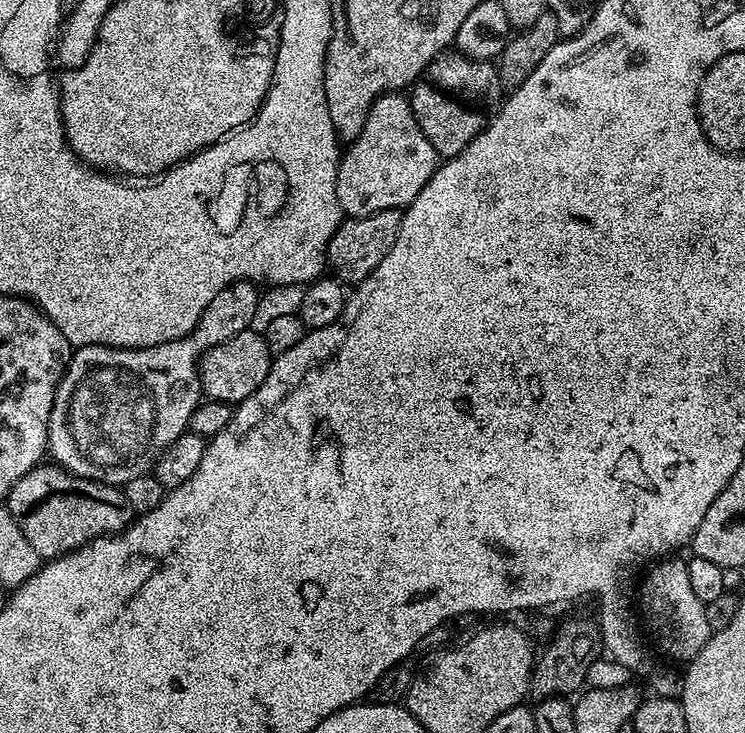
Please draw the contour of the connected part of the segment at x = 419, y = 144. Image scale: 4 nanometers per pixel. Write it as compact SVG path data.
M404 94L380 96L372 103L362 130L341 155L336 179L340 211L355 218L391 208L403 209L411 204L422 186L426 186L437 167L436 151L426 134L422 134L409 97Z

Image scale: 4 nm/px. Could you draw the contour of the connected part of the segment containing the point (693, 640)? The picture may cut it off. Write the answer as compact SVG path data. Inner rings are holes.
M676 558L657 559L643 573L644 581L642 581L642 576L638 584L640 612L644 615L645 625L643 624L643 627L646 632L646 627L648 627L647 635L650 640L650 635L652 635L651 643L653 645L656 643L669 656L669 658L667 657L669 661L687 662L695 658L698 650L702 650L702 646L706 646L706 642L712 637L714 630L706 618L706 605L696 597L694 589L690 587L688 560L672 559Z

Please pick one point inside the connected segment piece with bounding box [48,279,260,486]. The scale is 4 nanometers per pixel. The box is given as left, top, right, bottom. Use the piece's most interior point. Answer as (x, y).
(116, 409)

